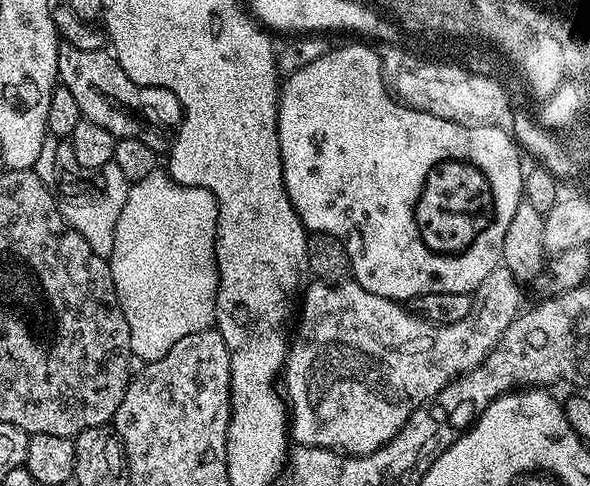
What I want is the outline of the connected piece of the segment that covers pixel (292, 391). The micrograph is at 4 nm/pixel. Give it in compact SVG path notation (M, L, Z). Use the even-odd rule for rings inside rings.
M503 267L496 268L480 284L479 289L475 290L470 315L466 315L466 319L462 319L458 323L450 323L449 325L431 325L429 321L424 321L405 308L401 302L392 301L389 297L374 295L370 291L366 291L366 287L359 285L355 279L345 279L339 283L312 283L312 286L307 289L308 286L302 293L304 306L300 309L300 326L296 329L296 337L294 333L291 338L288 346L288 358L284 360L282 370L282 389L290 402L290 437L297 446L309 445L310 447L334 449L345 455L357 457L364 457L368 453L378 451L387 441L394 439L400 428L408 422L413 411L427 406L429 401L433 401L460 374L469 373L478 363L482 363L482 359L486 359L488 352L495 347L498 339L502 337L502 331L506 331L506 327L510 327L510 323L522 311L522 304L520 305L521 282L516 280L515 275L510 270Z

